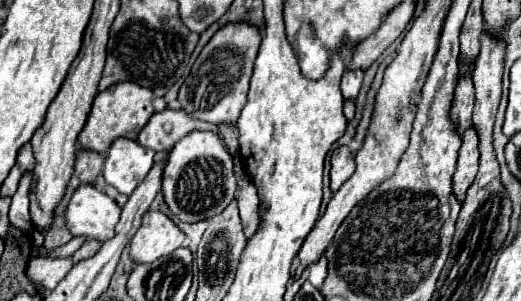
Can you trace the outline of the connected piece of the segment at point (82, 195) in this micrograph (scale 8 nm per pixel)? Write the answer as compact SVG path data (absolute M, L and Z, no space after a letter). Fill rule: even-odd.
M81 184L65 210L65 224L73 236L85 236L99 242L115 236L121 208L105 192L91 184Z

